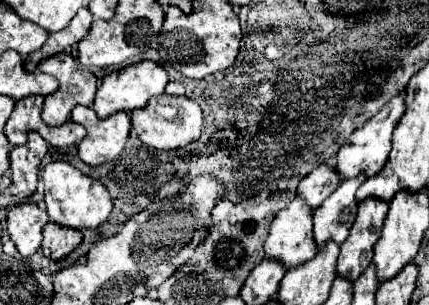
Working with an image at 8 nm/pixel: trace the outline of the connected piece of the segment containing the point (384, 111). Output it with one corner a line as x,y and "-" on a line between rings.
401,90
373,118
369,118
365,122
365,126
357,128
345,140
345,144
337,152
337,166
335,166
337,172
341,174
341,178
353,178
359,172
365,172
367,176
373,176
375,172
379,172
383,168
383,164
387,162
387,156
391,152
391,136
393,136
393,130
395,130
397,120
403,116
403,110
405,110
405,96
407,96
407,90

